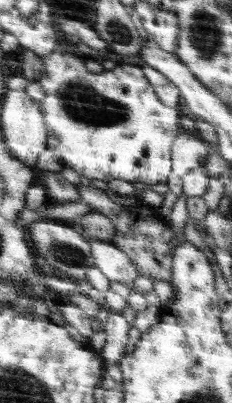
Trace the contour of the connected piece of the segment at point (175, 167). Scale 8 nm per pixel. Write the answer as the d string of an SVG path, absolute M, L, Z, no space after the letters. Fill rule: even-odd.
M183 129L177 133L172 145L172 175L168 177L167 182L174 195L182 193L182 178L190 169L205 165L210 151L210 146L197 136L196 131L188 134Z

